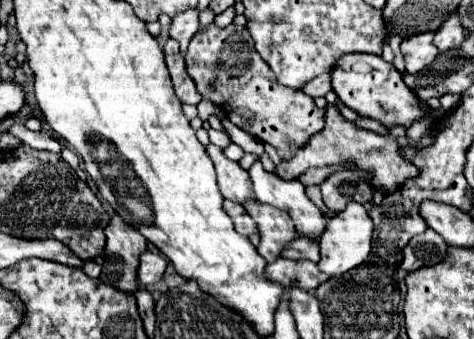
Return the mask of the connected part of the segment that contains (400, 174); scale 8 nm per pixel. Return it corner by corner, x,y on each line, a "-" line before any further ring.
328,104
326,106
326,112
324,112
324,122
326,126
316,132
306,146
300,148
300,152
296,152
290,160
282,160
278,166
276,166
276,172
280,176
284,176
284,180
292,180
292,178
298,178
302,172
306,172
308,168
314,168
314,166
330,166
330,164
342,164
342,162
354,162
356,166
350,168
350,170
370,170
374,172
374,178
372,178
372,184
376,188
384,188
388,192
394,192
396,188
400,188
400,184
404,184
404,180
412,178
418,174
416,166
412,162
406,162
400,158
400,146
396,142
396,138
390,134
390,136
380,136
380,134
374,134
370,130
362,130
358,128
356,124
348,122
334,104

